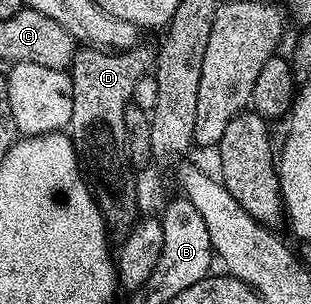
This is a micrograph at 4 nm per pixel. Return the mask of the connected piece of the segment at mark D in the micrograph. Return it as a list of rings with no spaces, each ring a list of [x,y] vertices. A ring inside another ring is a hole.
[[[84,45],[77,50],[72,59],[70,74],[74,102],[66,131],[71,138],[72,148],[78,152],[80,166],[88,186],[92,189],[92,196],[98,205],[100,216],[103,217],[107,230],[116,237],[127,235],[138,218],[138,212],[136,212],[137,176],[132,175],[131,169],[128,168],[130,156],[126,143],[126,127],[122,125],[122,117],[126,113],[126,105],[132,102],[134,85],[138,85],[140,78],[153,70],[155,62],[156,51],[143,45],[130,47],[126,51],[106,51]]]

